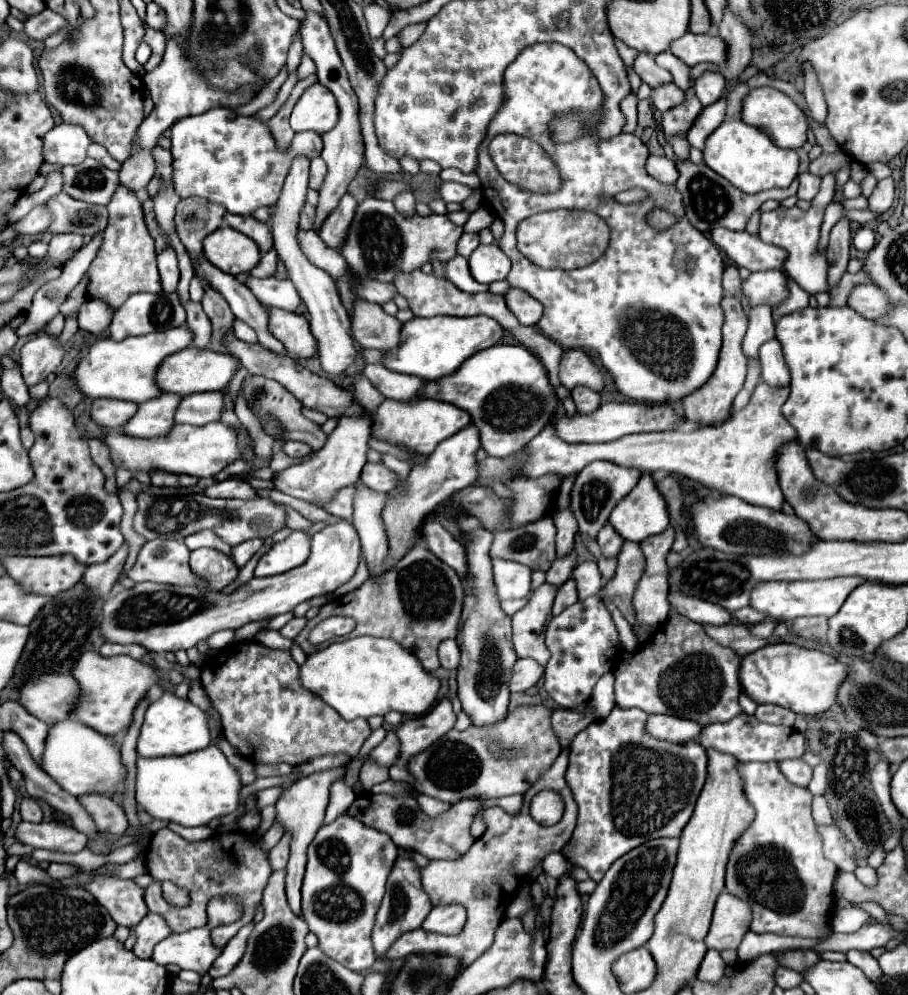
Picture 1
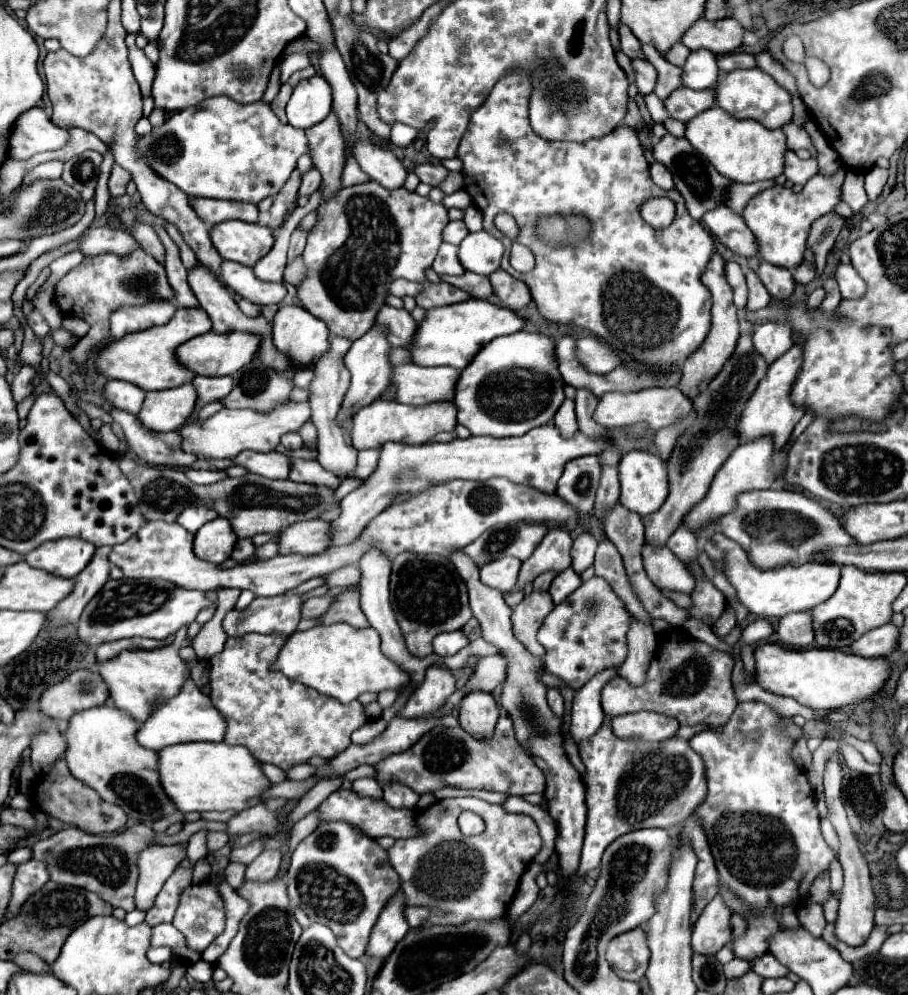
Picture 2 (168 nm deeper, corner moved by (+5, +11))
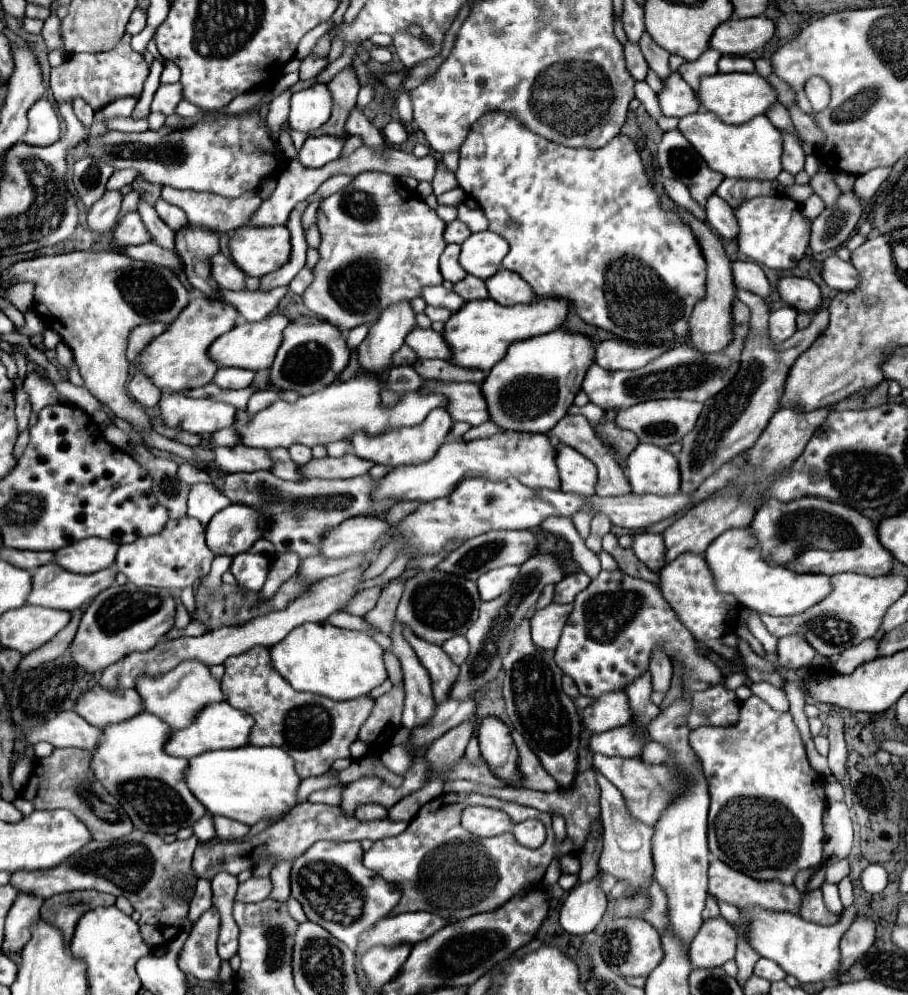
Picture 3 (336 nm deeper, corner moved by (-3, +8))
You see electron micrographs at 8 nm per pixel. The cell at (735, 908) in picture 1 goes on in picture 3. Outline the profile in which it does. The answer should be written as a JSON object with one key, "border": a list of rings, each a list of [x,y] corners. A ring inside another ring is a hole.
{"border":[[[712,918],[702,924],[692,940],[688,954],[694,968],[718,968],[736,954],[738,934],[724,918]]]}

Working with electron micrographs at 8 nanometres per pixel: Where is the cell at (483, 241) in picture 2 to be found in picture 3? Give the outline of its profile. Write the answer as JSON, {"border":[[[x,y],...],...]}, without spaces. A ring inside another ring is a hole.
{"border":[[[484,230],[478,234],[470,234],[470,238],[462,244],[458,262],[468,274],[486,280],[496,274],[496,270],[500,270],[500,262],[506,254],[508,242],[500,234]]]}

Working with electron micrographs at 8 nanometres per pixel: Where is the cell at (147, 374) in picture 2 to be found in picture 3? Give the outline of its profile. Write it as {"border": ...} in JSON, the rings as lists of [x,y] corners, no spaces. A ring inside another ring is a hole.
{"border":[[[206,296],[192,298],[190,304],[182,310],[182,314],[166,328],[166,332],[154,338],[148,348],[140,354],[138,364],[142,366],[142,372],[152,378],[158,388],[170,388],[172,392],[210,384],[220,366],[208,356],[208,348],[218,336],[236,326],[238,316],[240,314],[234,306],[228,306],[220,300],[216,302],[214,298]]]}

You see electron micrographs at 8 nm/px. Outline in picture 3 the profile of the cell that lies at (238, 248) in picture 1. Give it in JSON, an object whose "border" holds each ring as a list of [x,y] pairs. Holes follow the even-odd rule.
{"border":[[[286,226],[238,228],[230,236],[230,252],[234,264],[246,274],[262,278],[288,262],[290,234]]]}

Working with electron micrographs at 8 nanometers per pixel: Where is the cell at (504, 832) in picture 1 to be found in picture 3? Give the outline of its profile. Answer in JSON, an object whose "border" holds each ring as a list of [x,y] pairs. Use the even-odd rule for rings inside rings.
{"border":[[[474,792],[442,794],[420,808],[420,812],[404,830],[404,834],[374,842],[374,846],[364,854],[364,866],[402,890],[402,900],[392,910],[392,914],[426,910],[440,914],[452,924],[472,914],[500,908],[504,902],[508,902],[508,898],[512,898],[520,890],[540,882],[540,878],[546,872],[546,866],[552,862],[556,852],[570,854],[572,842],[566,840],[564,844],[556,846],[551,825],[552,817],[547,813],[516,802],[512,804],[500,798]],[[470,804],[500,808],[512,818],[514,824],[528,819],[548,824],[546,842],[542,844],[542,848],[530,850],[522,848],[512,834],[502,834],[496,838],[474,838],[460,826],[460,812]]]}

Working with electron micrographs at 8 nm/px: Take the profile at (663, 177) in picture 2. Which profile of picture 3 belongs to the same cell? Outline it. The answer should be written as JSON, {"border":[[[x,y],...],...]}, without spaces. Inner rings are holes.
{"border":[[[664,180],[662,184],[664,184],[666,194],[668,194],[678,206],[686,208],[688,212],[692,212],[698,220],[702,220],[702,222],[706,220],[706,212],[704,212],[704,208],[700,208],[700,204],[694,202],[694,198],[688,194],[688,188],[686,188],[682,182],[678,182],[678,180]]]}

